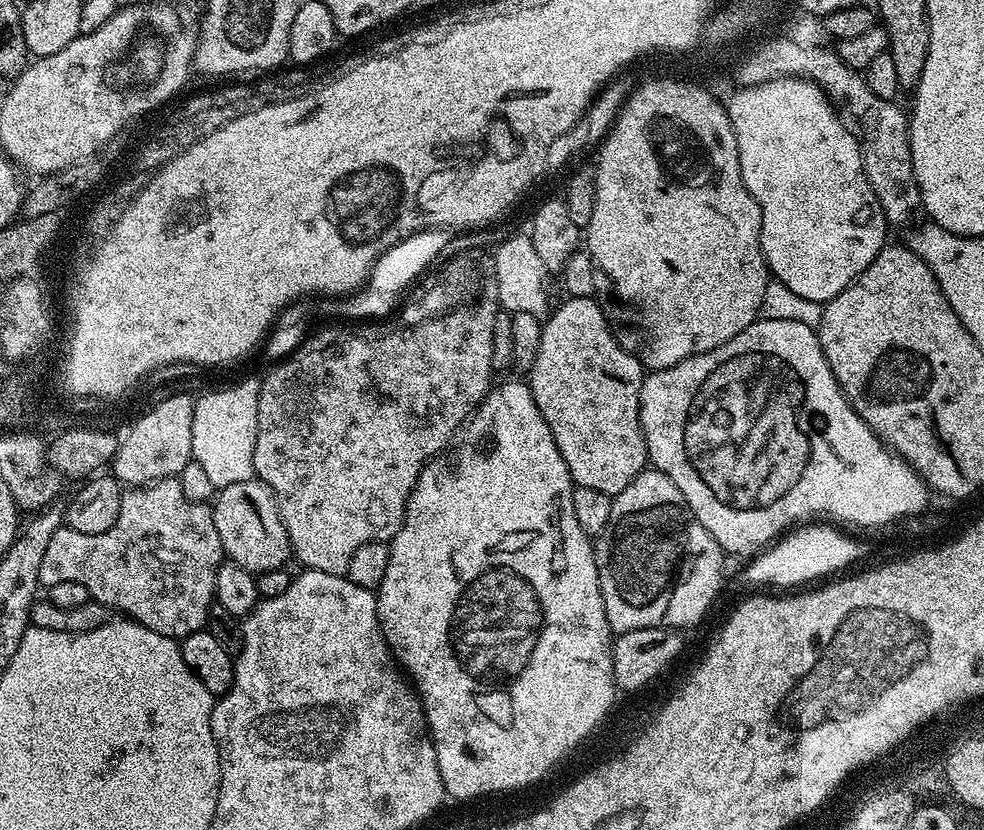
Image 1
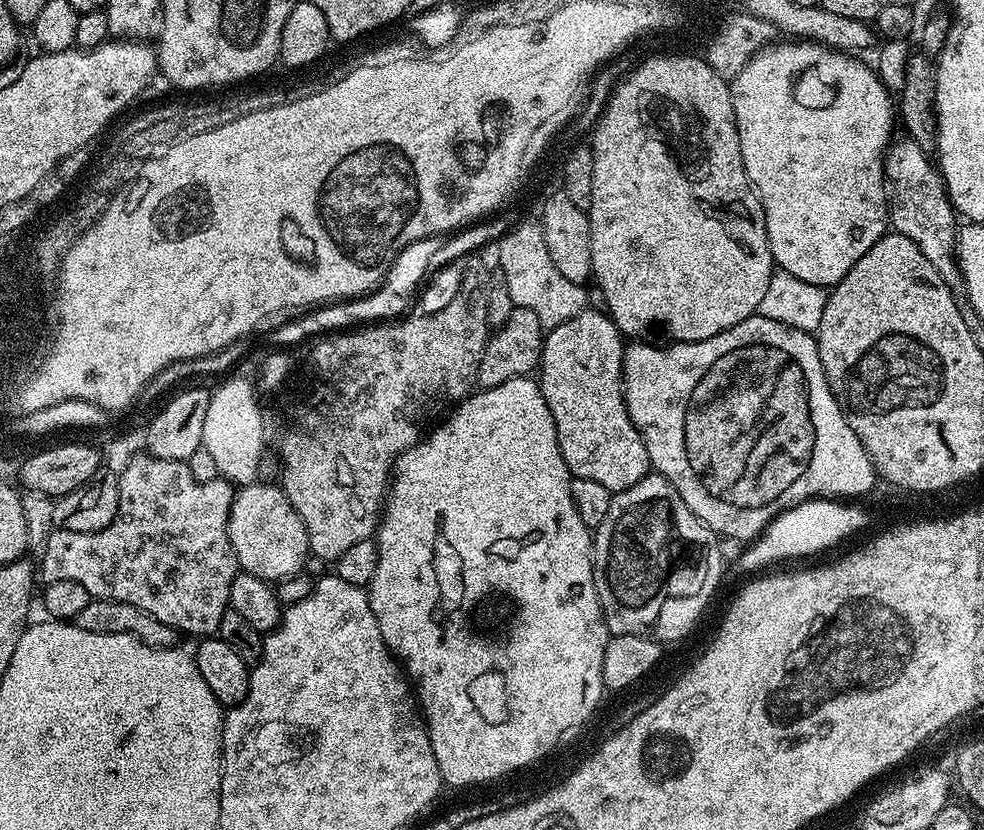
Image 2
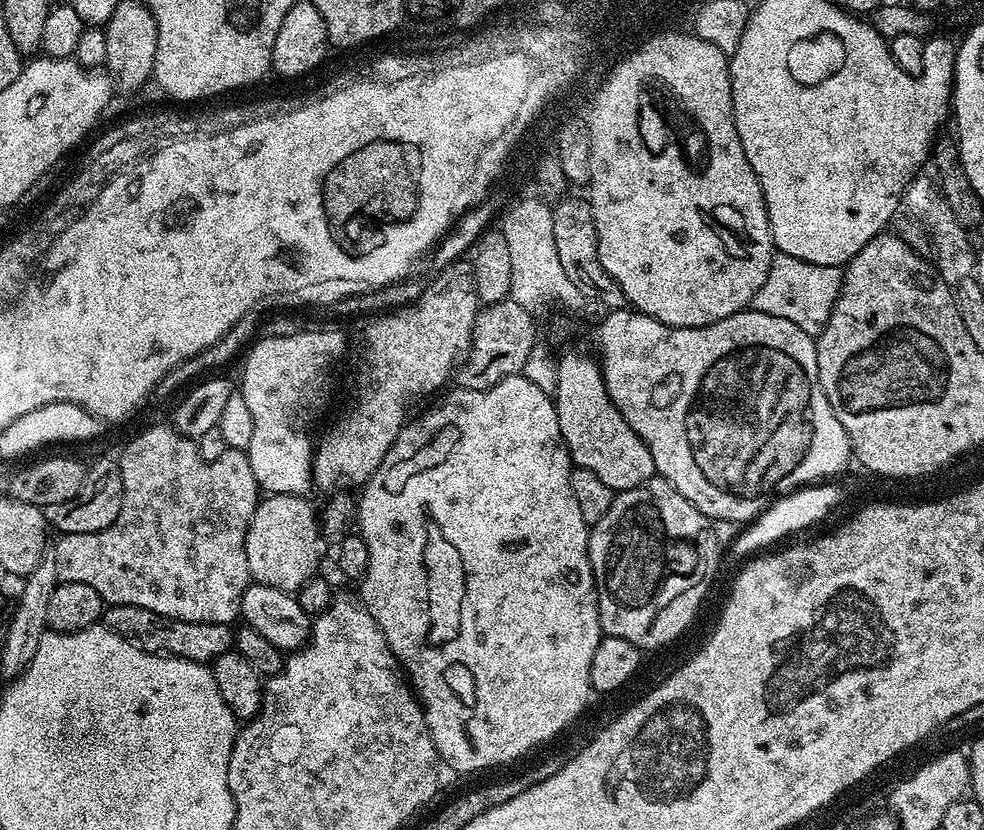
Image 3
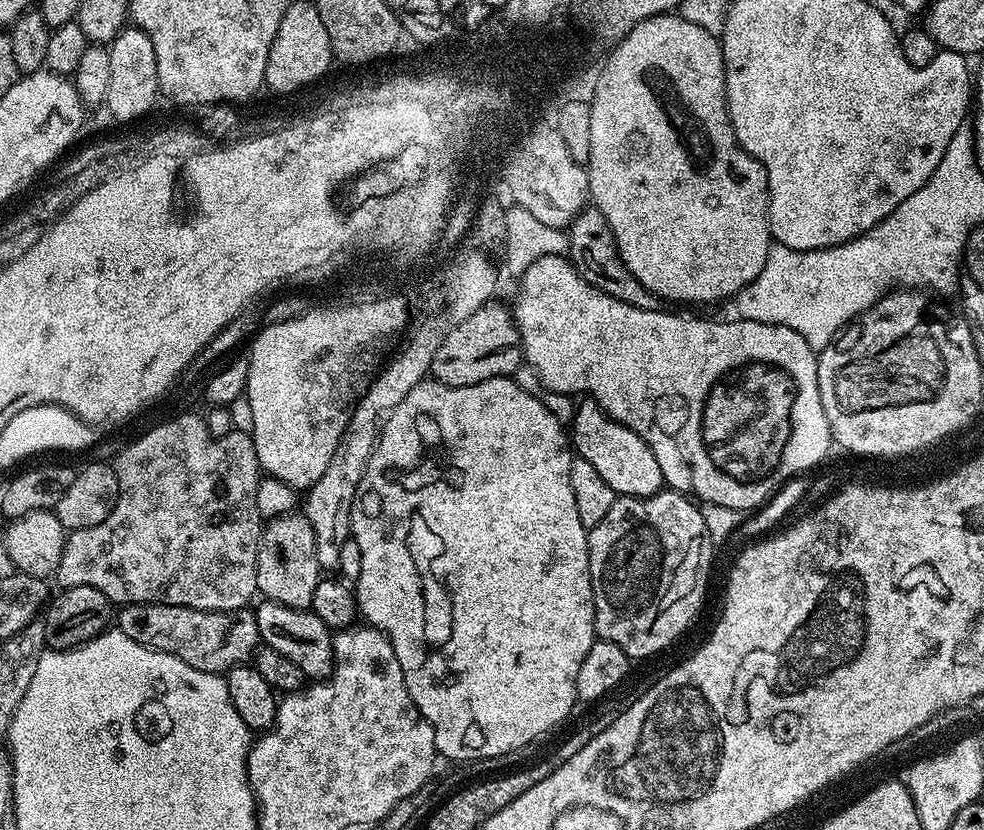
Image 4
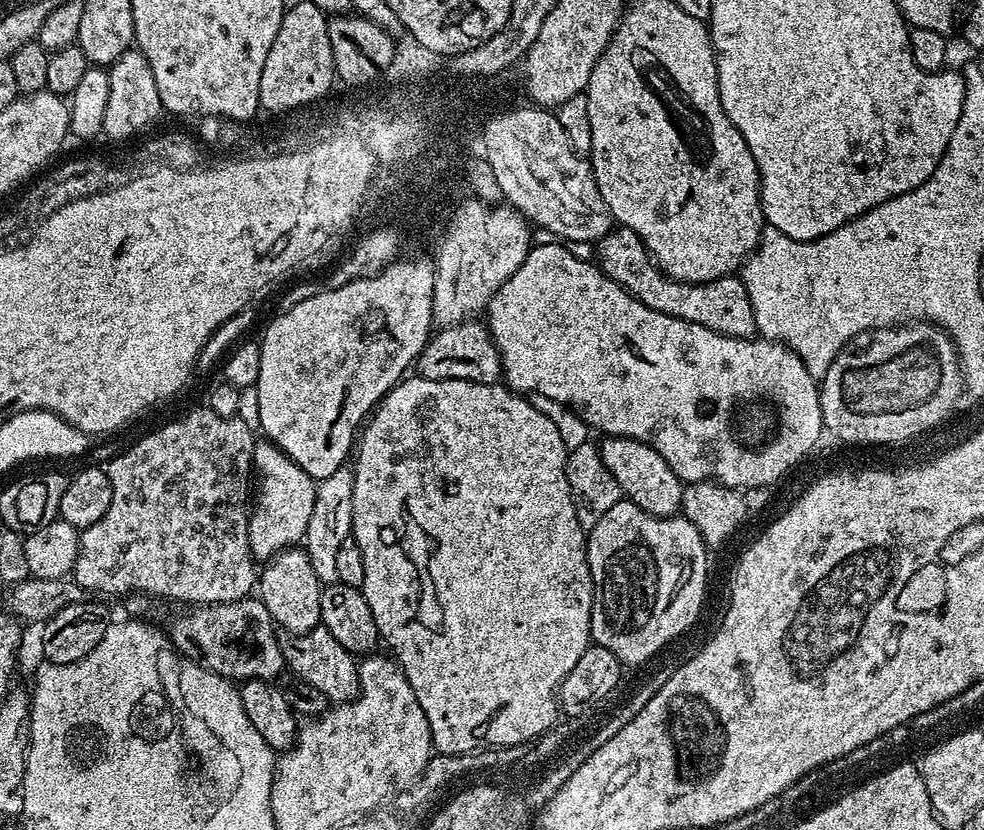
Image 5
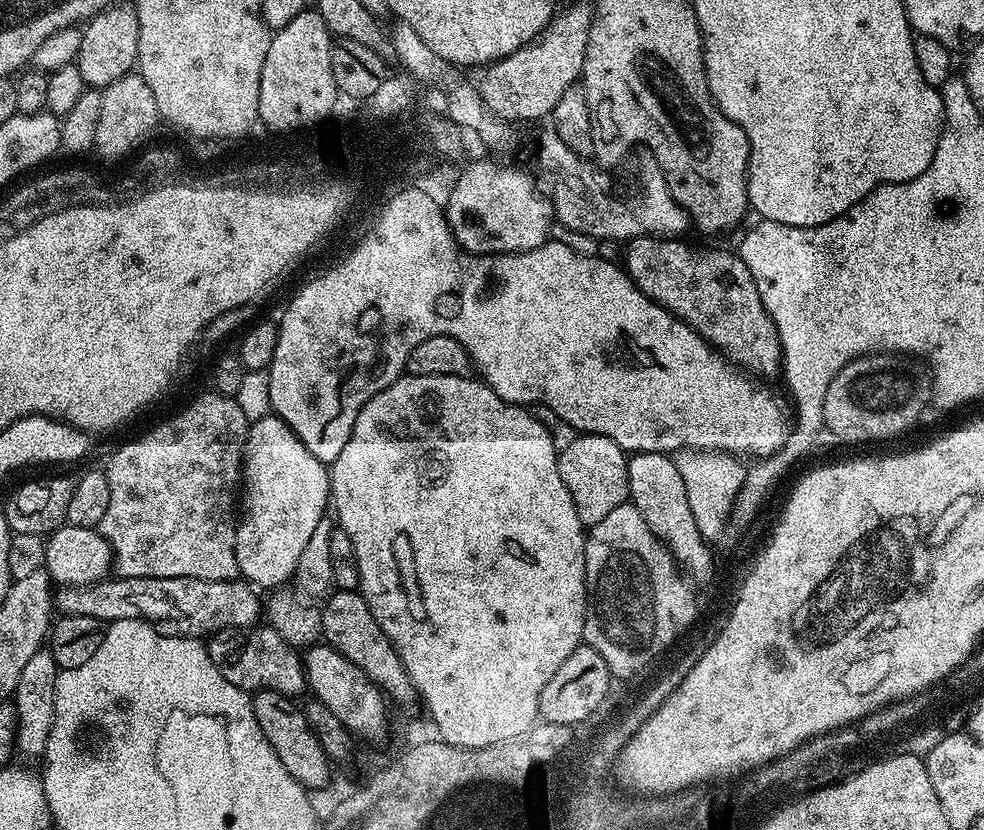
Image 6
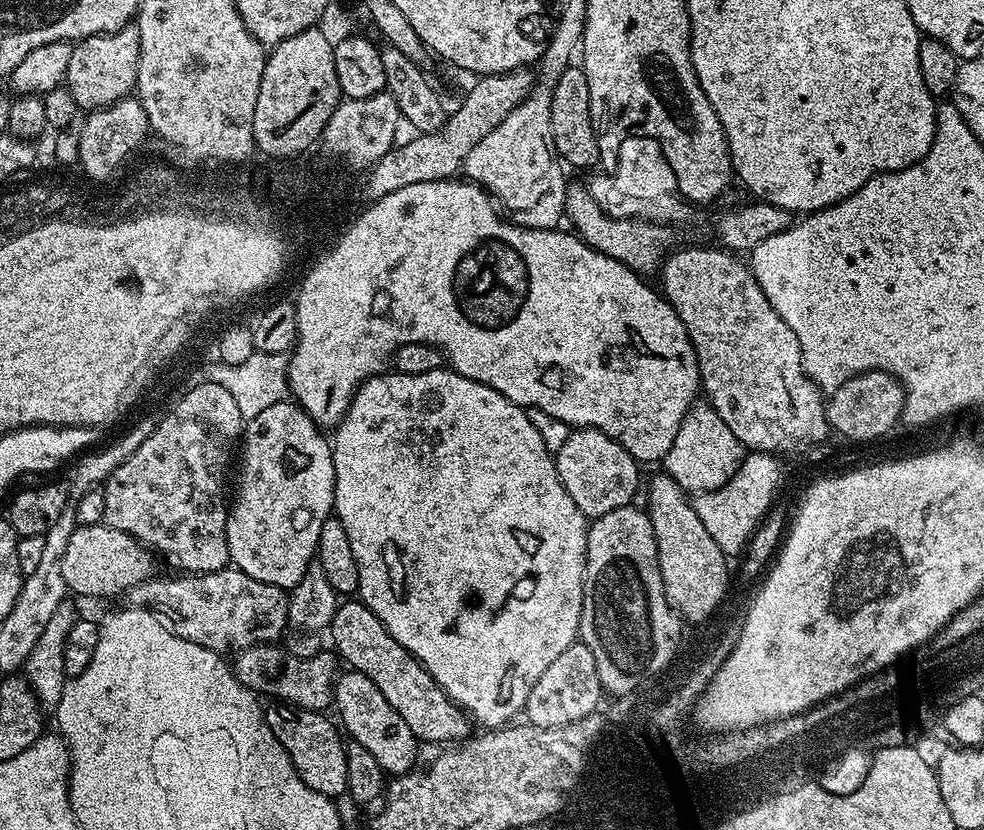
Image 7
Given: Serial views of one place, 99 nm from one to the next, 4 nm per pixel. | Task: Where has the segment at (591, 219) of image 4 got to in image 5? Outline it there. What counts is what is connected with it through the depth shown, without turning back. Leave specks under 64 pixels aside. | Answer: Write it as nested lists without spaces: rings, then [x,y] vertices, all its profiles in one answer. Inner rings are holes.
[[[619,226],[613,227],[597,240],[594,249],[594,260],[598,267],[638,302],[650,306],[650,310],[658,310],[662,314],[677,316],[698,326],[706,326],[723,336],[752,338],[757,335],[750,300],[739,275],[723,276],[705,284],[687,284],[670,278],[652,261],[652,255],[646,251],[634,230]]]

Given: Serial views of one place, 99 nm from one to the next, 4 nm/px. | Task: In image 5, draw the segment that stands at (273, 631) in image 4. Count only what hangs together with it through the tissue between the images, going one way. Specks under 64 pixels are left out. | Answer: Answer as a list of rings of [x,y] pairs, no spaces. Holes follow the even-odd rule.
[[[321,626],[297,636],[281,631],[279,637],[282,658],[287,671],[295,679],[310,682],[310,686],[322,690],[322,694],[326,694],[326,698],[333,705],[346,704],[360,693],[357,657],[353,653],[347,652],[342,646],[342,642],[338,642],[338,638],[334,638],[334,634],[330,634],[330,630]]]

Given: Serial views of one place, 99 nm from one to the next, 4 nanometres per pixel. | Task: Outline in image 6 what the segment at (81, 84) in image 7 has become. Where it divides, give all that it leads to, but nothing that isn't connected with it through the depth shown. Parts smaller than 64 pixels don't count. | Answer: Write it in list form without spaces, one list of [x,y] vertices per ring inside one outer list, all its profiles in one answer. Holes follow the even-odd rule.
[[[114,2],[93,16],[82,28],[82,46],[78,46],[75,64],[82,72],[85,85],[92,90],[102,90],[118,78],[129,75],[137,67],[138,14],[135,3]]]

